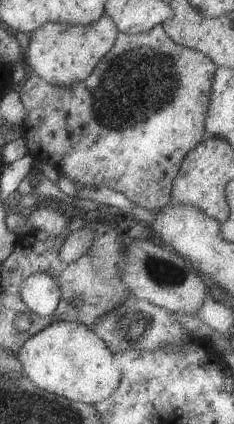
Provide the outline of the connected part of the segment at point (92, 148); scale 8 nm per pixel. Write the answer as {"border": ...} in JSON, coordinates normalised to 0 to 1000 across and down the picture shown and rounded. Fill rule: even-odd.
{"border":[[[667,57],[637,71],[594,80],[547,83],[504,75],[483,108],[406,151],[406,160],[385,170],[385,177],[346,193],[321,193],[303,205],[265,205],[222,200],[218,196],[192,193],[179,184],[167,184],[167,179],[145,177],[98,191],[90,205],[73,208],[85,238],[111,259],[111,276],[94,292],[103,302],[94,321],[111,330],[115,354],[124,354],[128,368],[141,375],[218,389],[252,408],[299,420],[333,441],[423,443],[449,439],[474,448],[517,453],[577,488],[654,502],[714,479],[739,476],[739,467],[726,460],[735,429],[761,408],[778,373],[803,354],[842,344],[880,318],[872,283],[902,224],[897,212],[919,163],[915,146],[902,146],[902,139],[885,137],[872,127],[748,104],[714,85],[688,57]]]}

